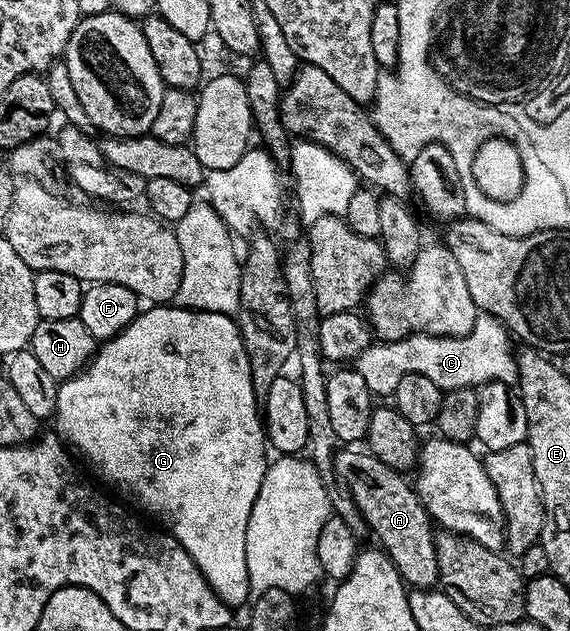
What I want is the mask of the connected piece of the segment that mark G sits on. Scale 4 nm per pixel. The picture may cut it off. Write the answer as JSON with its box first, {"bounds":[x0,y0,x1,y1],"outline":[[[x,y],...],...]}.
{"bounds":[53,306,269,610],"outline":[[[151,306],[148,309],[148,312],[147,309],[140,311],[139,315],[135,317],[135,321],[129,326],[125,326],[125,330],[121,330],[121,334],[106,341],[91,357],[83,371],[60,383],[53,424],[60,428],[58,431],[61,433],[62,439],[76,453],[79,451],[99,471],[100,478],[105,483],[112,484],[124,496],[122,499],[128,505],[136,504],[140,508],[140,510],[138,509],[140,513],[148,512],[152,516],[152,518],[150,517],[152,521],[160,520],[160,522],[155,522],[170,532],[173,538],[177,538],[177,542],[181,542],[181,546],[185,546],[189,558],[193,558],[193,562],[197,562],[201,574],[205,574],[213,591],[227,603],[228,608],[238,610],[243,603],[246,605],[253,596],[251,567],[247,565],[245,558],[245,534],[249,526],[249,514],[253,510],[253,502],[257,502],[257,494],[261,490],[263,475],[267,473],[269,463],[269,455],[267,456],[269,445],[265,439],[261,405],[256,402],[253,394],[253,378],[249,370],[247,351],[239,333],[238,323],[230,316],[215,312],[195,311],[180,306]]]}

